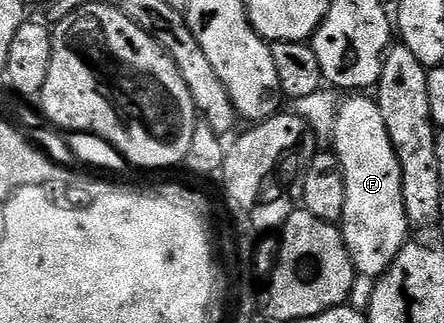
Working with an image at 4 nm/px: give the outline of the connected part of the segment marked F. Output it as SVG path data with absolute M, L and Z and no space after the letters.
M364 93L345 98L335 114L330 143L334 154L340 158L346 185L344 212L338 226L344 234L344 244L350 253L350 261L356 267L357 276L375 281L386 273L386 269L390 269L390 265L410 239L410 224L406 217L406 205L402 201L402 165L398 165L398 155L394 153L390 133L386 133L386 121L382 121L382 113L375 98Z

